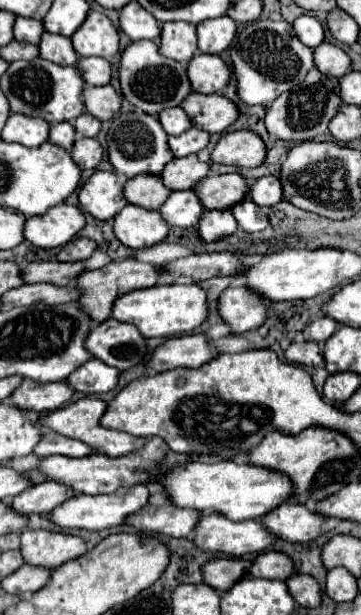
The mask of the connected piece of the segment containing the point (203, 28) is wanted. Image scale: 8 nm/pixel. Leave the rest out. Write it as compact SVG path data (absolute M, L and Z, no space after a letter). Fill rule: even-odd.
M215 17L211 21L203 21L197 25L197 45L201 53L219 55L229 47L237 33L237 25L231 17Z

